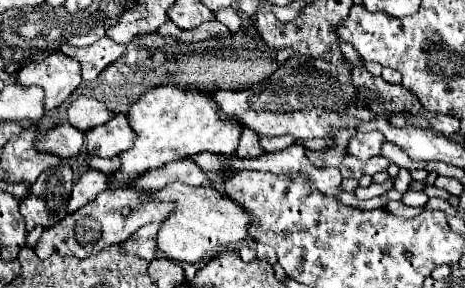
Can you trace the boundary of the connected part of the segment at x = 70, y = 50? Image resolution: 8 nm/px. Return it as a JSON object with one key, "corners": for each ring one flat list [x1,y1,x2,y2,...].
{"corners":[[101,38,95,44,85,46,85,48,77,48,77,46,71,46,71,44,63,44,61,50,67,56,75,58,81,64,83,80,85,82,91,82,93,78,97,78,97,74,105,66,109,66,111,62,115,62,125,52,125,46,123,44,117,44,117,42,111,42,109,38]]}

